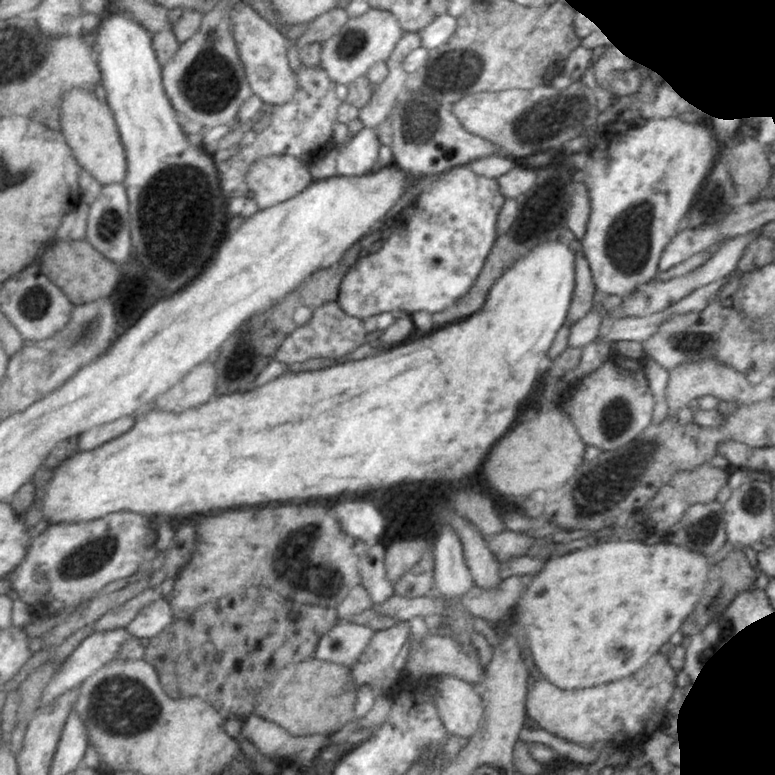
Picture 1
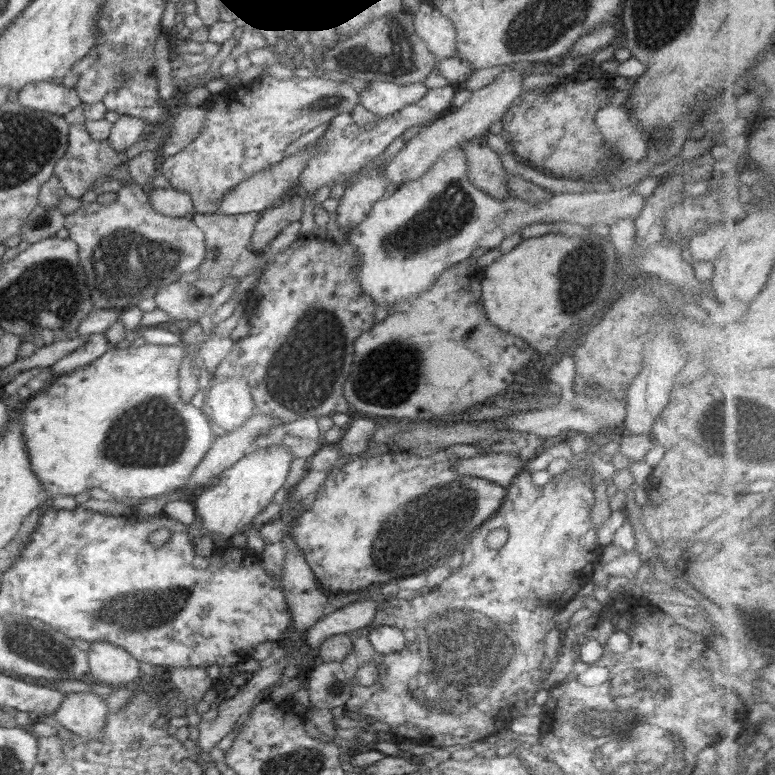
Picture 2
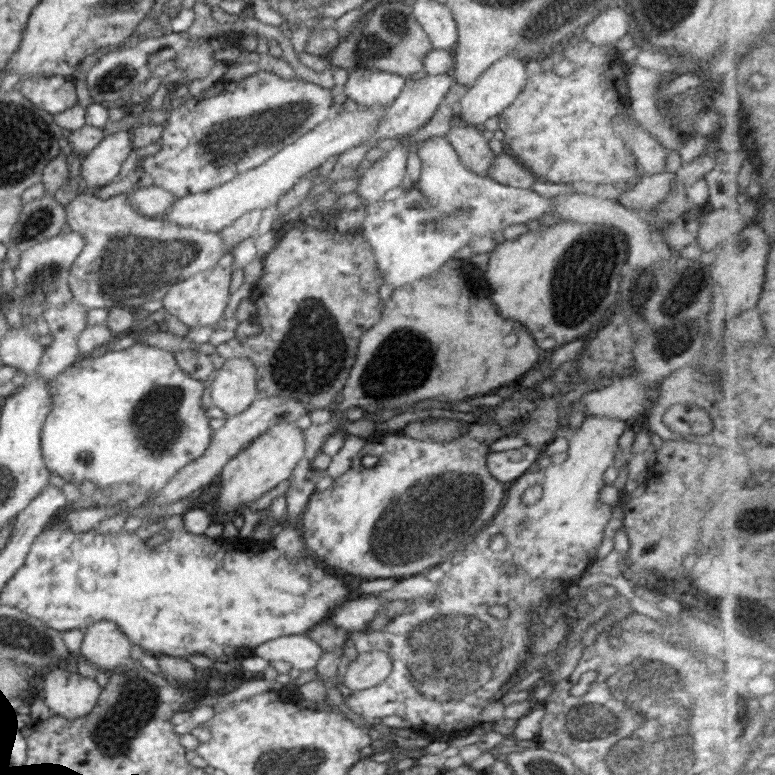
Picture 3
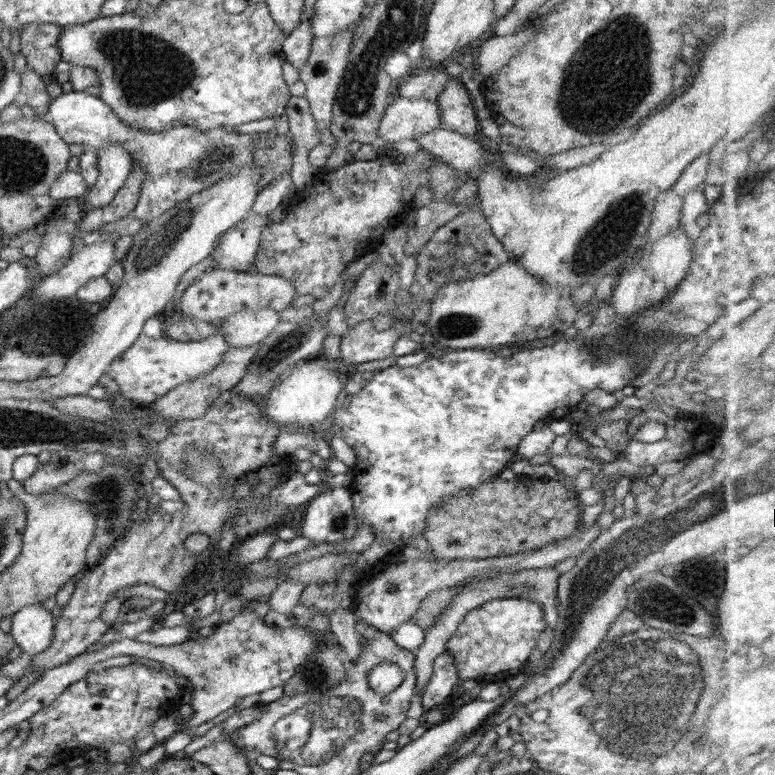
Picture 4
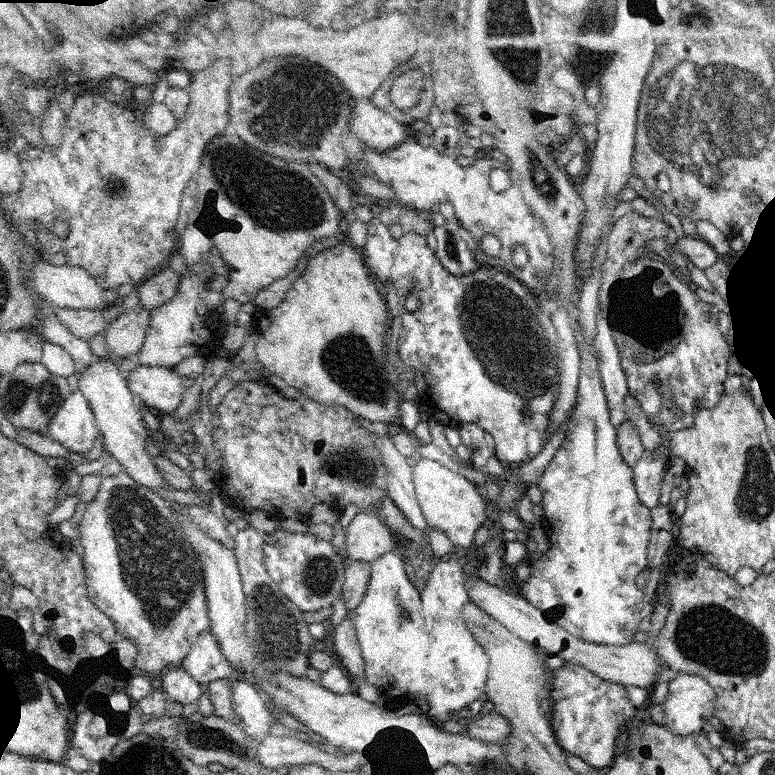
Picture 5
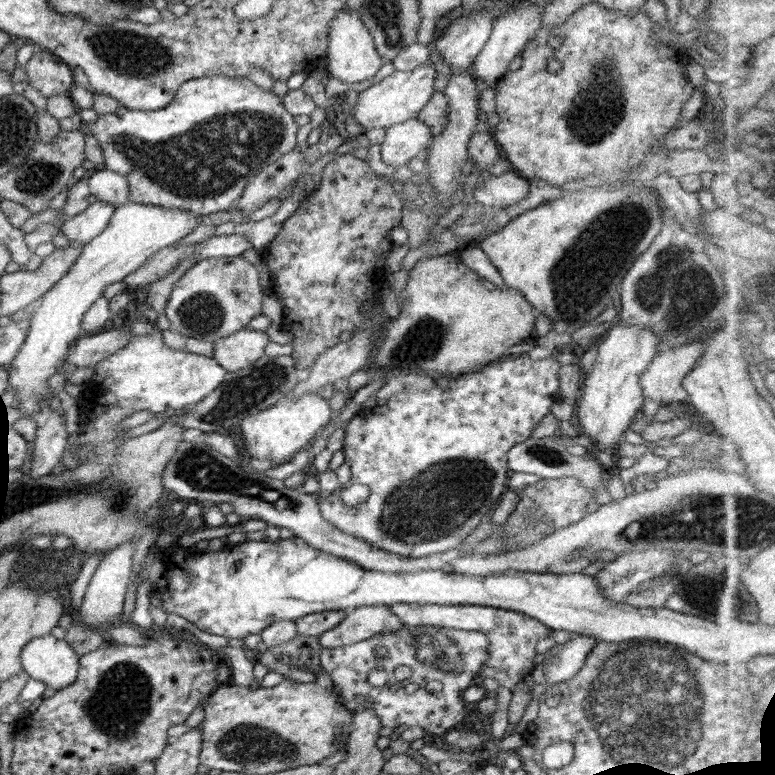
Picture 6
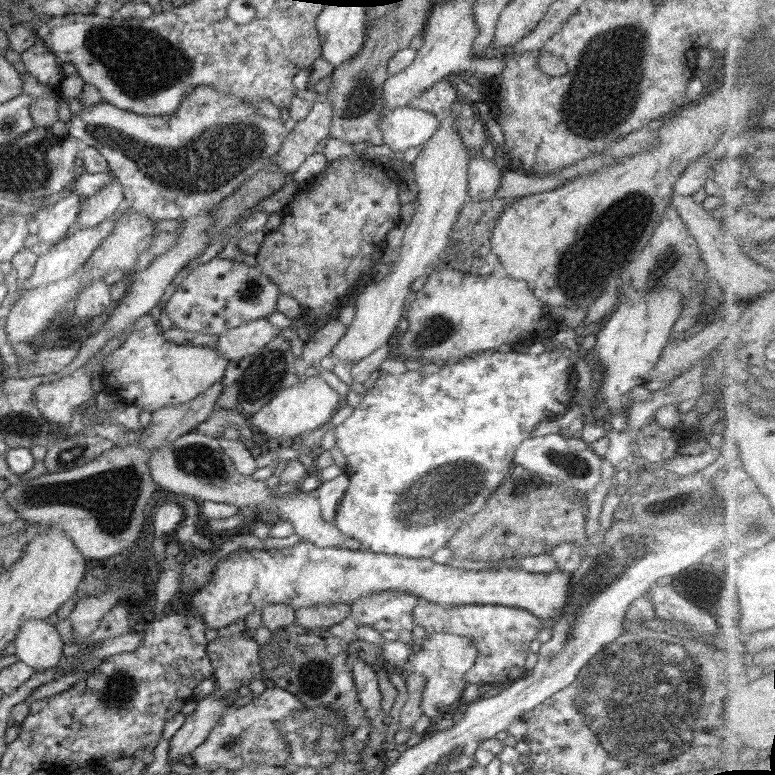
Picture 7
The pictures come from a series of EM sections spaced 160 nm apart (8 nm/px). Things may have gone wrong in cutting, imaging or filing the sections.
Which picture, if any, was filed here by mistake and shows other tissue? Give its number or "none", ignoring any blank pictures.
1

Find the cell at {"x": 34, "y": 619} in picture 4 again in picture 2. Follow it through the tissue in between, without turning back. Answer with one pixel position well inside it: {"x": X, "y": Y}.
{"x": 85, "y": 714}

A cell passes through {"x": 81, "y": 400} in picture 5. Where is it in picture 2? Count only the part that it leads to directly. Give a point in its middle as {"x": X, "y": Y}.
{"x": 384, "y": 99}

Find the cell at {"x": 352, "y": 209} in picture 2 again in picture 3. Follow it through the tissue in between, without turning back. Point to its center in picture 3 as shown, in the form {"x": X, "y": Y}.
{"x": 389, "y": 171}

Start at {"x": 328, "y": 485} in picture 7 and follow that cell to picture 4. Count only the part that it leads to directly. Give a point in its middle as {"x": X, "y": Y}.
{"x": 331, "y": 519}

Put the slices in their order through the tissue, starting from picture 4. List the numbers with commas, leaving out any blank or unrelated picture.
4, 7, 6, 5, 3, 2

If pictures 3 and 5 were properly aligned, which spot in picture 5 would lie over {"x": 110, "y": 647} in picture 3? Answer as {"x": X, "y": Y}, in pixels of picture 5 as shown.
{"x": 656, "y": 657}

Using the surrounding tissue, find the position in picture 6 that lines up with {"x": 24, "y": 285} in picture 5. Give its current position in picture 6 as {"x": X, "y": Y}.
{"x": 501, "y": 27}

